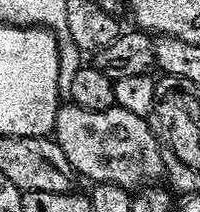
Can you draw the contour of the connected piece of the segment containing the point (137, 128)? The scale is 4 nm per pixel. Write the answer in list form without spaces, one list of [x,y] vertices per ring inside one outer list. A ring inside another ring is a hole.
[[[71,102],[61,103],[56,111],[55,142],[66,154],[76,174],[97,184],[117,184],[119,188],[139,190],[157,183],[164,176],[160,144],[153,125],[130,110],[115,106],[95,112]]]

